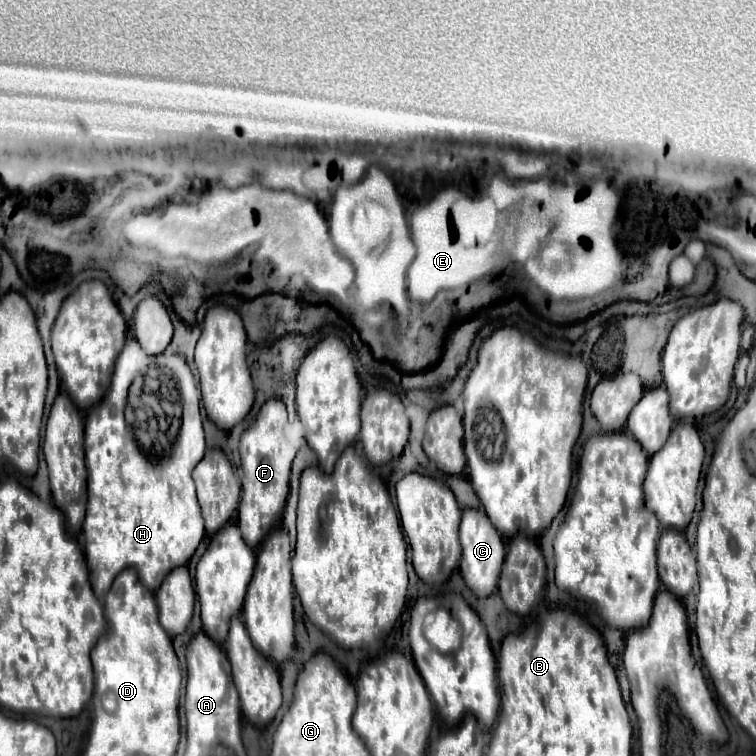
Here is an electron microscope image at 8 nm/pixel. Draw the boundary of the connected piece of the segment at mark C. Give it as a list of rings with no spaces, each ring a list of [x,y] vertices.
[[[464,509],[462,511],[462,523],[460,523],[460,545],[462,545],[462,559],[460,559],[460,571],[466,581],[466,585],[478,595],[488,597],[496,591],[500,567],[504,563],[504,541],[496,529],[492,529],[492,523],[488,517],[484,517],[484,511],[478,509]]]

